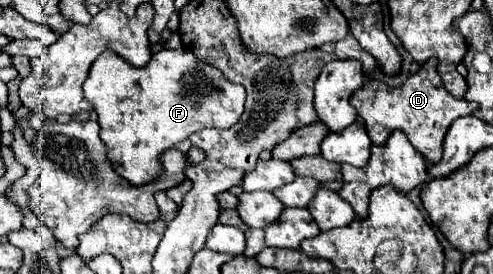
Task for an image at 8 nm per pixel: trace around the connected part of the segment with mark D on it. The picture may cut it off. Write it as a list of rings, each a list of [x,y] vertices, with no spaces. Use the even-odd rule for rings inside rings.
[[[430,59],[420,67],[418,73],[411,74],[402,87],[390,89],[386,83],[370,81],[368,85],[364,85],[364,89],[352,95],[350,105],[358,111],[374,145],[384,145],[390,133],[400,129],[428,163],[438,163],[442,159],[442,141],[448,127],[458,117],[472,115],[474,109],[470,101],[456,99],[444,89],[436,65],[438,61]]]

